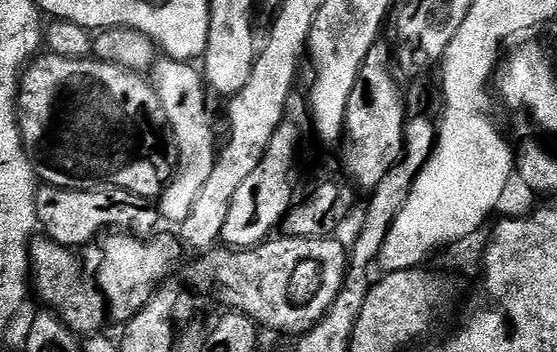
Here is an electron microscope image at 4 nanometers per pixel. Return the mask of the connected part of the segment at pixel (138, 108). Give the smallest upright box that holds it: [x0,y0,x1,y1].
[16,53,177,200]

